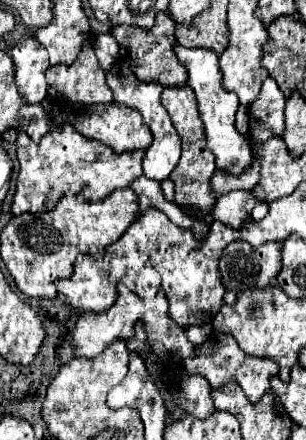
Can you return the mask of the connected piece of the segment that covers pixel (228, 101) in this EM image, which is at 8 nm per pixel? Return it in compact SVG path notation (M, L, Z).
M181 44L173 46L173 52L177 54L177 58L181 60L181 64L187 68L189 72L189 80L187 84L193 88L195 96L197 96L197 104L199 104L199 118L205 124L205 136L207 136L207 148L215 154L217 158L217 168L227 170L231 174L241 174L241 170L245 170L249 166L251 160L251 146L247 142L247 138L243 138L237 130L235 130L235 112L237 112L237 94L227 92L221 86L221 70L219 70L219 56L213 54L211 50L203 50L203 48L185 48Z

